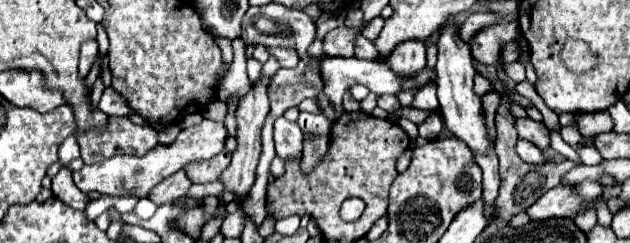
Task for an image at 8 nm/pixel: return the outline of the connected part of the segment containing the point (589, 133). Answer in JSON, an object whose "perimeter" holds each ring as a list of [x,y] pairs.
{"perimeter":[[[597,111],[597,113],[585,113],[579,118],[575,118],[572,114],[559,115],[559,123],[565,127],[569,123],[575,123],[581,131],[583,137],[593,137],[593,135],[599,135],[599,133],[605,133],[609,129],[613,129],[613,121],[609,117],[609,111]]]}

